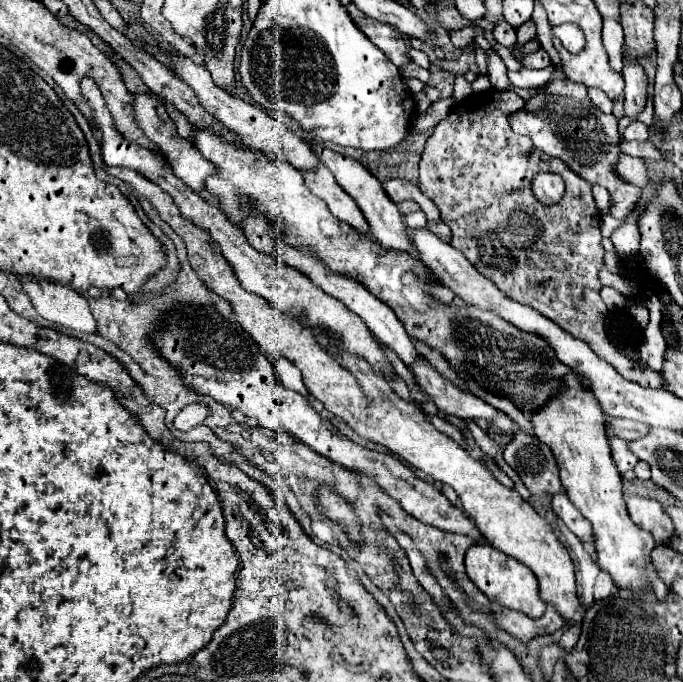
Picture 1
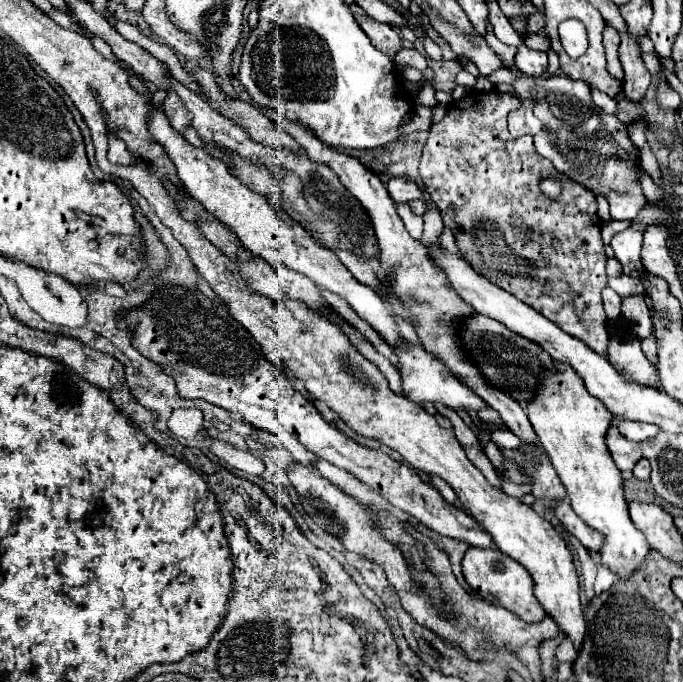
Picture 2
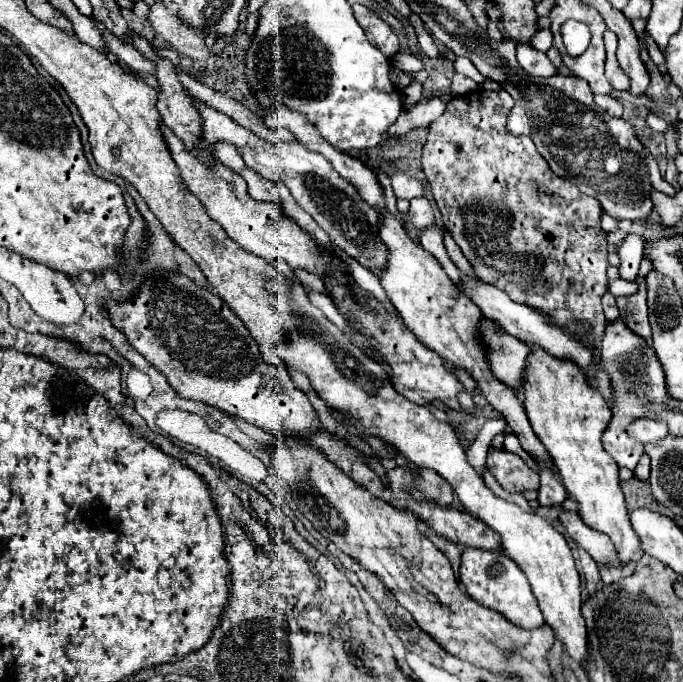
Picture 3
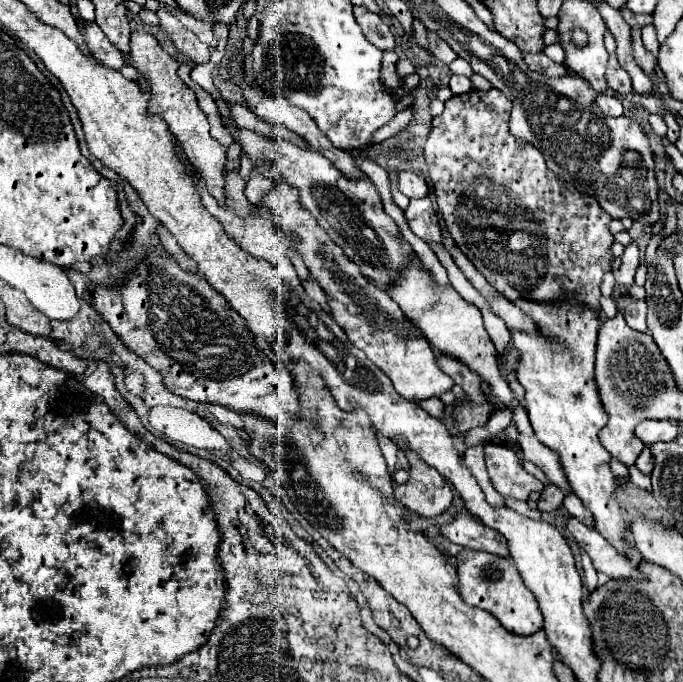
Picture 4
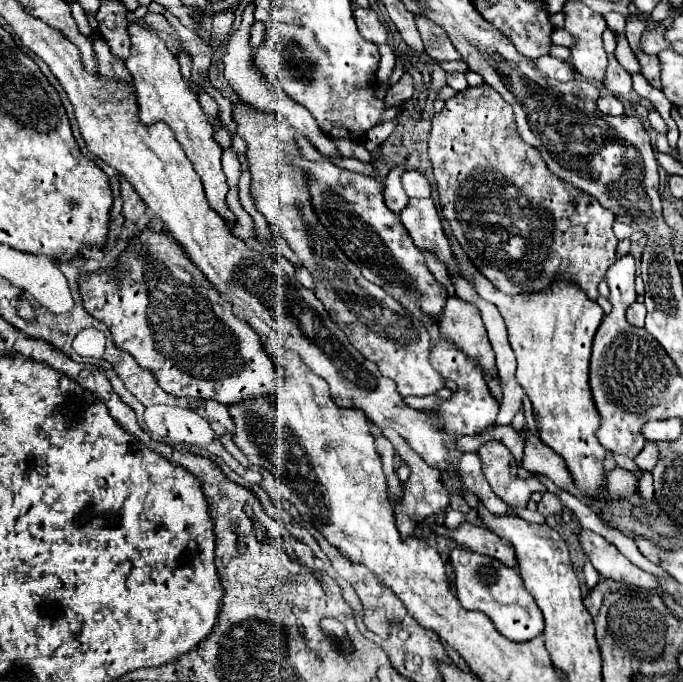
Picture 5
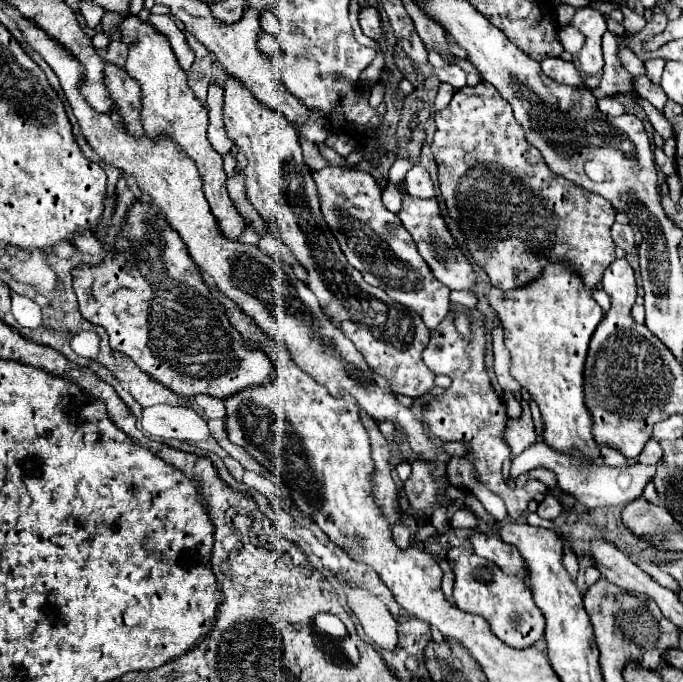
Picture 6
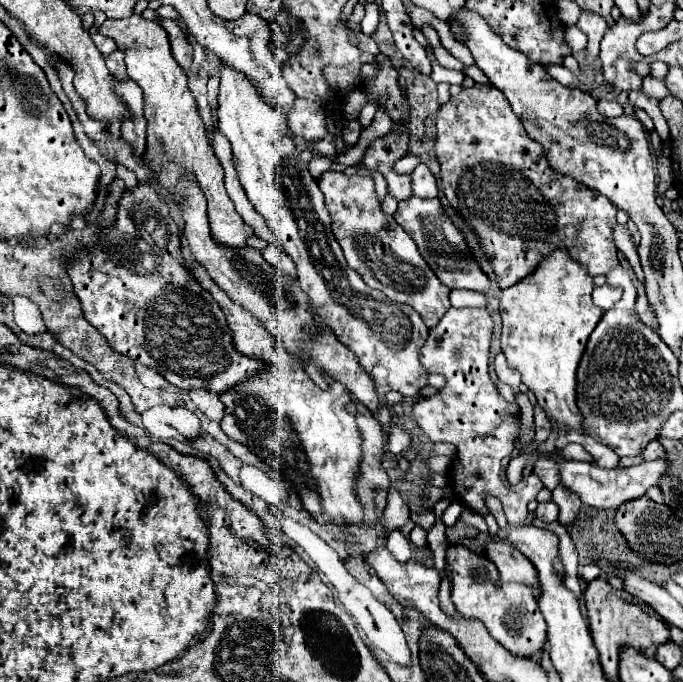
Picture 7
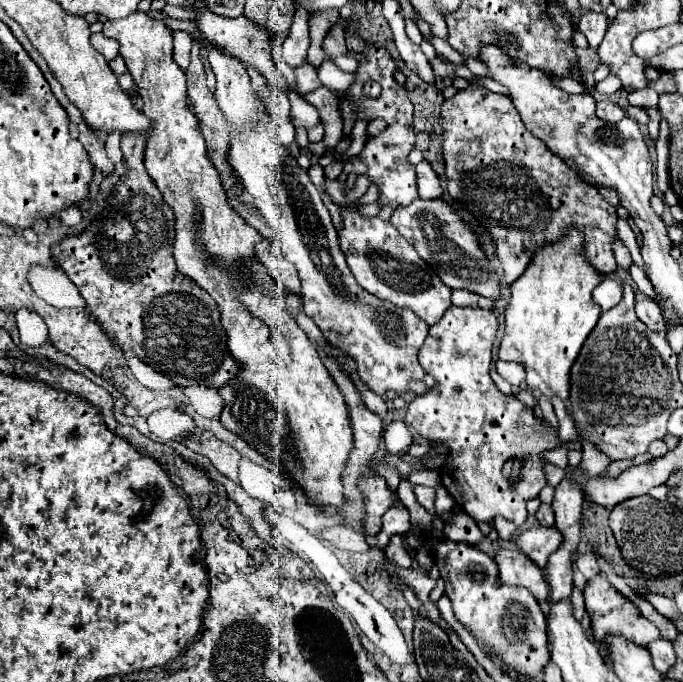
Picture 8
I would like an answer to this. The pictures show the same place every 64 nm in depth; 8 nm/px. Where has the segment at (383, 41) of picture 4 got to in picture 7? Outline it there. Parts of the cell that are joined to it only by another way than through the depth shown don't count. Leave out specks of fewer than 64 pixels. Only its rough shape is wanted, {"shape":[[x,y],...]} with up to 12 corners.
{"shape":[[366,4],[366,14],[360,24],[366,36],[372,36],[380,18],[378,6]]}

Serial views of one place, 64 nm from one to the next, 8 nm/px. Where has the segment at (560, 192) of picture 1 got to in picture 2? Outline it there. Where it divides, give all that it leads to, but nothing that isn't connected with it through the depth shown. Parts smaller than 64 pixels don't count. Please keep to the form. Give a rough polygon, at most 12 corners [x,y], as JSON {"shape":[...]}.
{"shape":[[558,178],[540,180],[544,196],[558,198],[562,184]]}

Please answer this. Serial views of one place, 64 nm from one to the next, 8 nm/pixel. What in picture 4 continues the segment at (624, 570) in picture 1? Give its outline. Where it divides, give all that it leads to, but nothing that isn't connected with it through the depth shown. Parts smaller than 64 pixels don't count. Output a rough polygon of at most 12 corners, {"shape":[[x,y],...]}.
{"shape":[[572,296],[514,304],[534,434],[620,554],[608,422],[594,380],[600,313]]}

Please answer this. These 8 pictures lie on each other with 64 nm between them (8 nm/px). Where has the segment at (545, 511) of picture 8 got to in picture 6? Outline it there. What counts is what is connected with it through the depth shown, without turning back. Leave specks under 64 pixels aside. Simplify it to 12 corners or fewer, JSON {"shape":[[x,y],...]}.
{"shape":[[546,494],[536,514],[546,520],[554,520],[562,512],[552,494]]}

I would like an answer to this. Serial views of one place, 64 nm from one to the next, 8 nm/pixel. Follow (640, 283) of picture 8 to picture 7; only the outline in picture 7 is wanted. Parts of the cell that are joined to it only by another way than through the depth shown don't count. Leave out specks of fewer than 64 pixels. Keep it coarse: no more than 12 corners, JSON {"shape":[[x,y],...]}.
{"shape":[[618,224],[613,237],[616,248],[632,264],[638,280],[640,260],[627,226]]}

